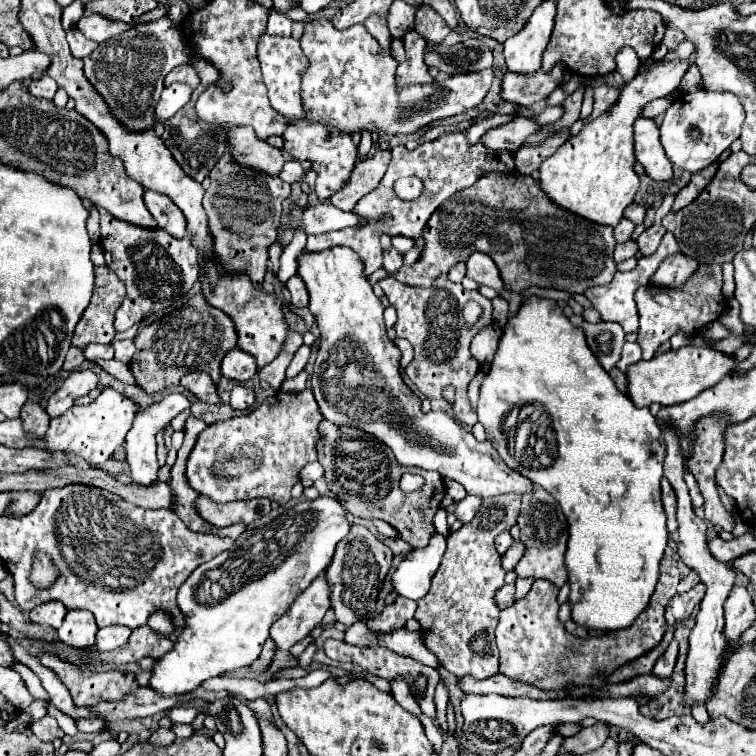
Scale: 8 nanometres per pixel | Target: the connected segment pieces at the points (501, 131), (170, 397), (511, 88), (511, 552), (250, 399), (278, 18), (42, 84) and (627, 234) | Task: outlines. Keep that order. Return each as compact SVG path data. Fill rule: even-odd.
M517 116L513 122L505 124L505 126L497 126L493 130L487 130L485 136L483 136L483 144L487 148L493 148L493 152L497 150L519 150L525 140L531 136L531 134L537 134L543 126L537 124L535 120L531 118L523 118L523 116Z
M171 392L167 396L163 396L163 400L159 402L153 402L151 406L143 408L137 412L137 418L133 422L133 428L129 430L127 438L125 438L125 450L127 450L127 462L129 462L129 468L131 468L131 478L135 484L141 484L141 486L149 486L153 482L157 482L157 470L159 470L159 464L157 464L157 444L155 444L155 434L165 426L169 424L179 412L183 412L185 408L189 408L191 402L185 394L179 394L179 392Z
M555 64L553 70L543 72L537 70L533 74L519 74L519 72L505 72L501 96L507 102L531 106L543 98L547 98L563 80L567 68L561 64Z
M517 540L505 554L503 554L503 568L509 572L509 568L513 570L515 566L517 566L517 562L523 558L523 554L525 554L525 544L521 542L521 540Z
M235 386L231 390L231 408L233 410L245 410L255 402L255 392L245 386Z
M275 8L269 12L269 24L267 24L267 34L271 36L291 36L291 20L277 12Z
M43 74L39 80L31 82L29 92L33 92L33 96L37 96L37 98L49 98L51 100L57 92L57 84L47 74Z
M623 218L617 226L615 226L615 230L613 230L613 234L615 234L615 240L619 242L619 244L623 244L623 242L627 242L627 240L631 240L631 234L633 234L633 228L635 228L635 224L631 222L631 220L627 220L627 218Z

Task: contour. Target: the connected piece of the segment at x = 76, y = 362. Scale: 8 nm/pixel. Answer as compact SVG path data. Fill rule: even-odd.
M71 346L71 348L69 348L69 352L67 352L67 358L65 358L63 370L65 370L65 372L71 372L71 370L79 368L81 364L83 364L83 354L79 352L79 348Z

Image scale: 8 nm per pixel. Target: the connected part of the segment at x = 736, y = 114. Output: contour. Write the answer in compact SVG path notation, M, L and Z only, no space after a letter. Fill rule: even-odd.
M697 90L691 94L677 96L661 122L661 144L665 148L667 158L687 170L699 172L713 164L737 138L741 132L741 124L745 120L743 104L737 96L729 92L707 92Z

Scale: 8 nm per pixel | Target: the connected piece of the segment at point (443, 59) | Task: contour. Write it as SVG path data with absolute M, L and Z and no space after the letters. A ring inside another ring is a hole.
M473 36L455 46L437 44L437 52L427 54L425 58L429 66L435 66L449 76L479 72L493 66L493 52L485 46L481 36Z

